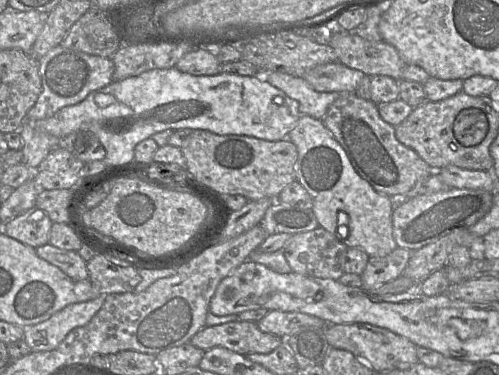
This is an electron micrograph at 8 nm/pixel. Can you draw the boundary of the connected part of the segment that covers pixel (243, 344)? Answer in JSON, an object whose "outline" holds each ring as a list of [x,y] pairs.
{"outline":[[[250,321],[205,326],[189,342],[204,351],[213,347],[224,347],[242,355],[267,354],[285,344],[283,338],[261,331],[256,322]]]}

